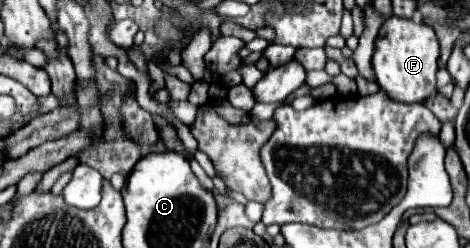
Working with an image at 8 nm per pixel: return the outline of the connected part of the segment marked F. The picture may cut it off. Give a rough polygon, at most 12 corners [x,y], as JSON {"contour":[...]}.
{"contour":[[391,16],[373,54],[397,102],[437,92],[439,42],[429,24]]}

